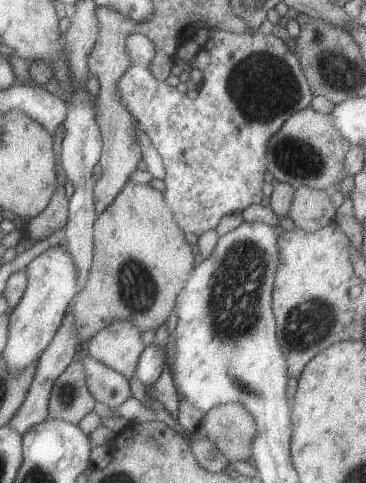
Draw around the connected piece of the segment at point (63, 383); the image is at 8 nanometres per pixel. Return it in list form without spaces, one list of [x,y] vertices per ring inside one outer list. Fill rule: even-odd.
[[[85,360],[74,361],[56,381],[50,419],[64,418],[79,425],[94,406],[96,400],[87,385]]]

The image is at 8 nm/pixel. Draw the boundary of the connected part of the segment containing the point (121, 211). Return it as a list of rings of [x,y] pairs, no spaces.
[[[132,179],[118,193],[116,200],[97,216],[93,230],[93,261],[86,288],[75,301],[75,313],[81,342],[90,340],[100,329],[113,322],[132,321],[142,333],[166,323],[176,306],[178,293],[186,286],[194,268],[192,245],[179,227],[164,195],[150,183],[134,183]]]

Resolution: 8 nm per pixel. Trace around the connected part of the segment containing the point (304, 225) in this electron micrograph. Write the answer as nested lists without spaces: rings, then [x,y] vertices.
[[[304,185],[295,189],[289,217],[297,228],[315,233],[335,223],[336,209],[330,191]]]

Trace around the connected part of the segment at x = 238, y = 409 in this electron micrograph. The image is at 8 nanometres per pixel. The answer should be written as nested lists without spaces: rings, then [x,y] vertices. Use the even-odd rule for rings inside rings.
[[[239,402],[213,406],[204,414],[202,433],[217,446],[229,462],[239,460],[252,464],[252,441],[257,435],[257,422]]]

